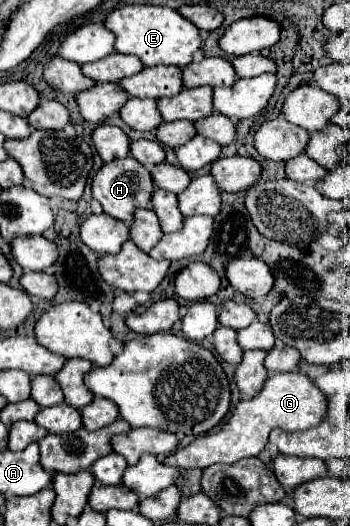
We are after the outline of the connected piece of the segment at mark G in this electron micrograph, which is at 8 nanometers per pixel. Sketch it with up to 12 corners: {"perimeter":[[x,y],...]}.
{"perimeter":[[302,372],[268,376],[230,420],[164,458],[208,468],[258,456],[268,434],[308,430],[328,398]]}

